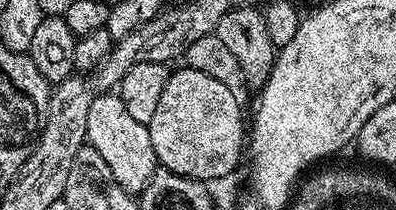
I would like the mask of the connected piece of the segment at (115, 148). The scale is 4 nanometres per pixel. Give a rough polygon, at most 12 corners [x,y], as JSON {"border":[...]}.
{"border":[[117,94],[93,98],[87,144],[132,194],[157,170],[147,125]]}

